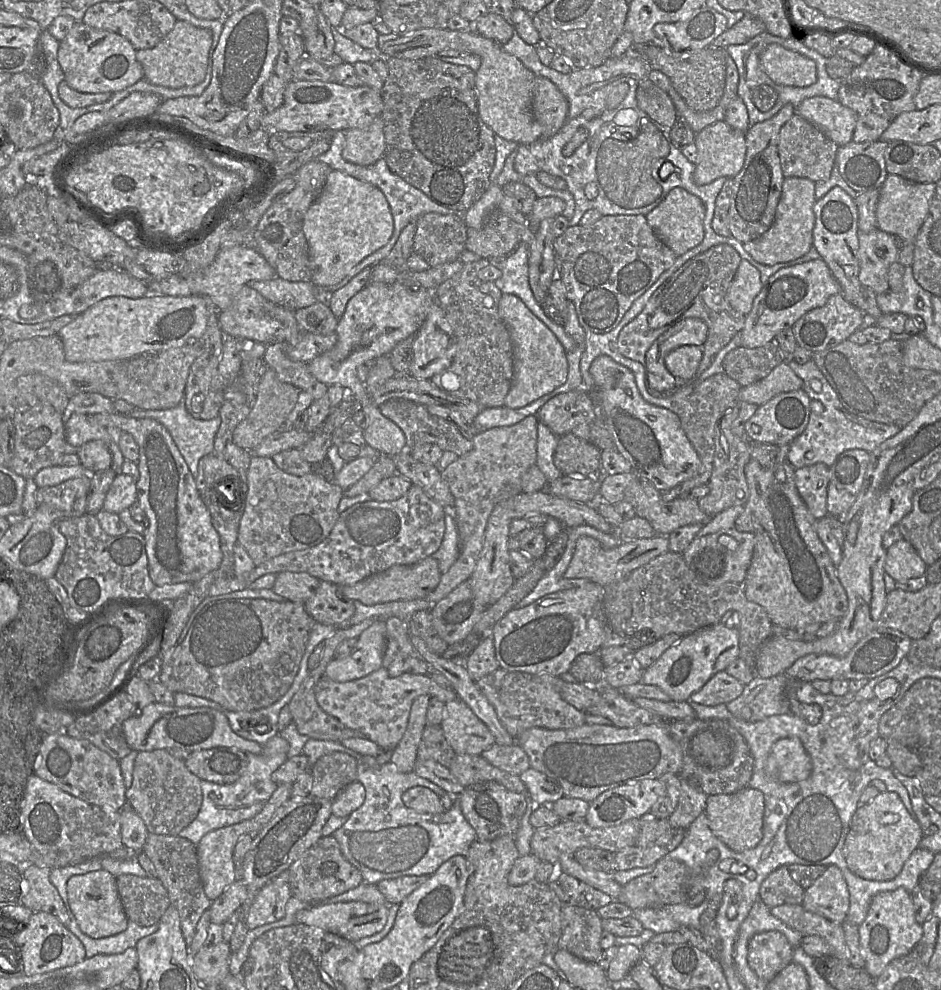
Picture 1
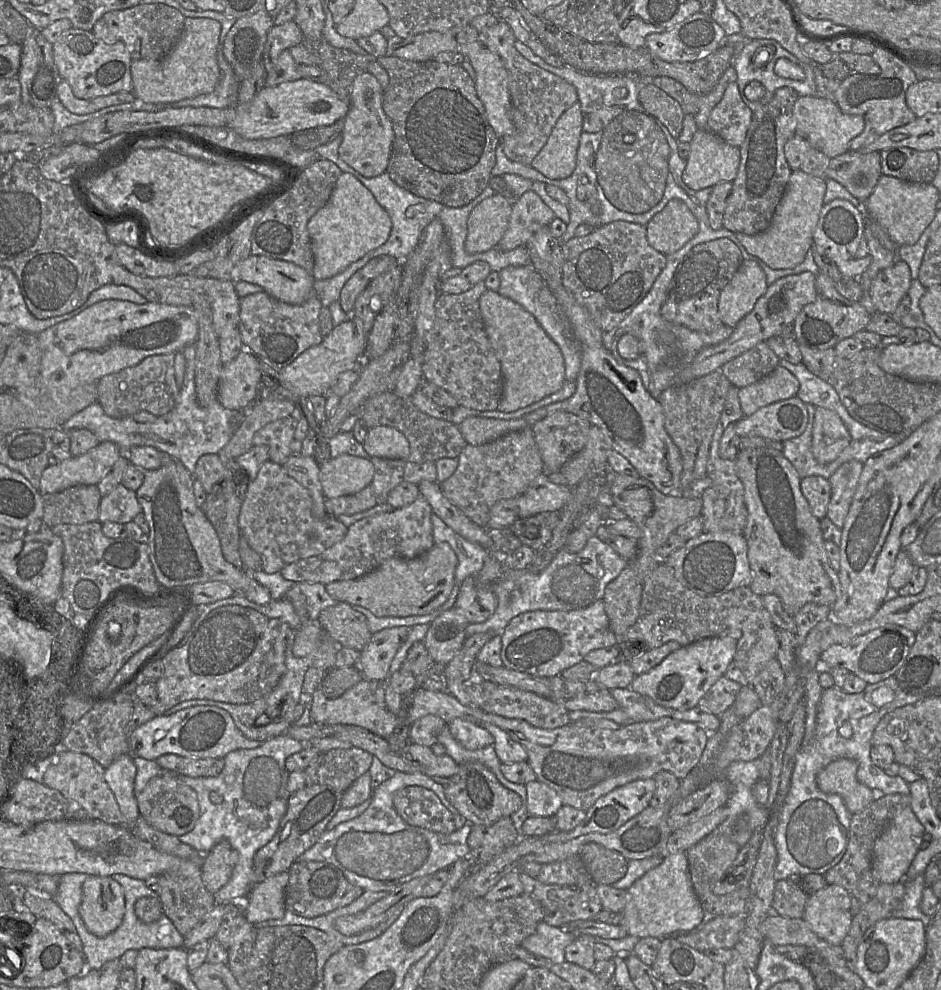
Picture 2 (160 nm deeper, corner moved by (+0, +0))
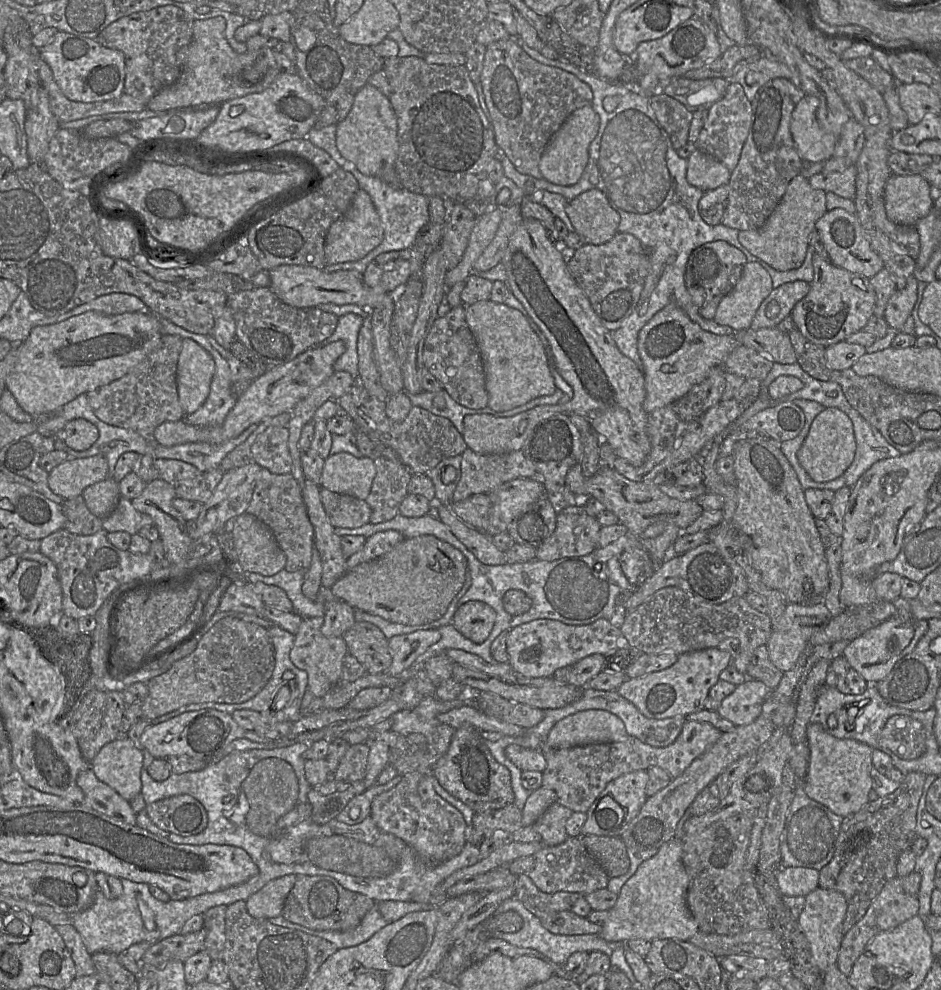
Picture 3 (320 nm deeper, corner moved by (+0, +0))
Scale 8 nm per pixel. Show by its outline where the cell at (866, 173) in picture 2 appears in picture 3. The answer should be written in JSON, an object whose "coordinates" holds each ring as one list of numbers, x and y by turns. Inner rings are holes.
{"coordinates":[[851,165,843,171,816,173,809,179,814,189,833,192,846,199,853,199,856,194,856,165]]}

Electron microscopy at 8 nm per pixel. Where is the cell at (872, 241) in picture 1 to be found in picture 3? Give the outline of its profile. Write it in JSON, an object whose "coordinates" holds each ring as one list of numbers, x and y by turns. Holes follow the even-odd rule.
{"coordinates":[[911,276,905,288,896,290,889,298,884,318,890,328,901,330,907,318,912,315,913,307,917,300,918,280]]}

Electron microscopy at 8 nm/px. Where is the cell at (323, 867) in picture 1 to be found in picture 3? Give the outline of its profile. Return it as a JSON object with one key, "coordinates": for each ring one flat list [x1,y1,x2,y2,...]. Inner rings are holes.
{"coordinates":[[296,875,295,884,286,897,281,916,314,930,348,931,360,924,375,903,364,894,345,889,330,876]]}

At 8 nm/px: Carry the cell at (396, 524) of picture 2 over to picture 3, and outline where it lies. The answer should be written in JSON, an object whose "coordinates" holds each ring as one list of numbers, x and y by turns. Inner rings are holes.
{"coordinates":[[395,530,377,532,367,537,363,547,346,559,347,571,382,556,404,540,404,536]]}

